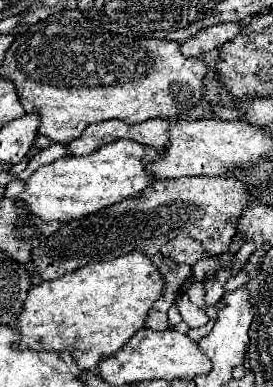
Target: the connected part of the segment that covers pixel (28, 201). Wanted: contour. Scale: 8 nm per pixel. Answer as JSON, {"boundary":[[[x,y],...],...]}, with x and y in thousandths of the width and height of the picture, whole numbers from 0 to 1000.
{"boundary":[[[436,359],[407,375],[370,375],[363,385],[304,406],[245,401],[194,416],[187,426],[143,432],[92,468],[92,494],[70,504],[70,525],[84,525],[121,556],[158,571],[267,571],[311,561],[319,550],[348,550],[363,540],[385,540],[392,530],[487,509],[495,499],[509,499],[509,488],[553,478],[560,457],[538,452],[524,426],[538,416],[568,416],[575,401],[575,385],[495,375],[465,359]]]}

